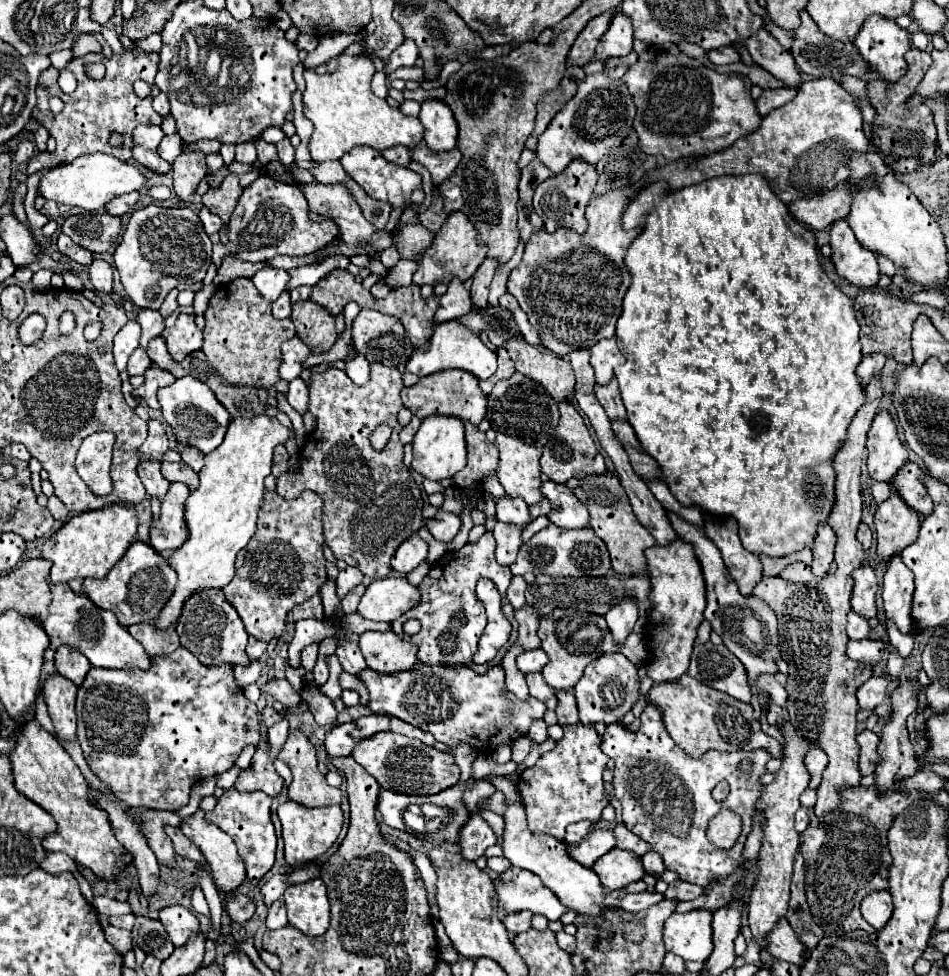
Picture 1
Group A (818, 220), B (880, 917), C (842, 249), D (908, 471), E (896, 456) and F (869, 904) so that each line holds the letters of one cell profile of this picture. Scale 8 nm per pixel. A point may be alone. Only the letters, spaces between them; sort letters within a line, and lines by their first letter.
A
B F
C
D
E

